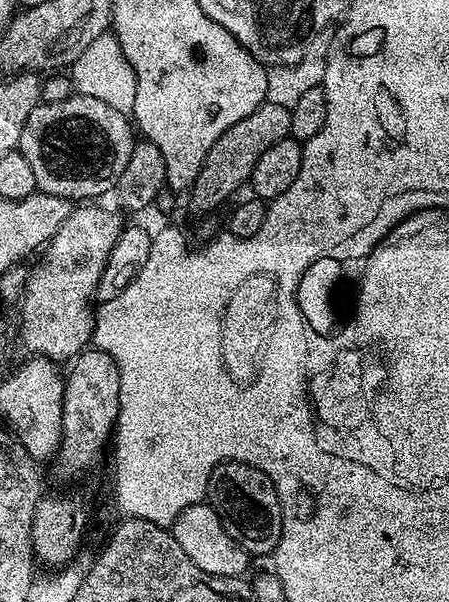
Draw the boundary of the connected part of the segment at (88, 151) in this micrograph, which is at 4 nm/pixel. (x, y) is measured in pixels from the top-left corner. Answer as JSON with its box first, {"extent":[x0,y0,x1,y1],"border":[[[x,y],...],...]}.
{"extent":[19,92,135,200],"border":[[[75,92],[67,100],[41,102],[33,109],[31,116],[27,116],[27,124],[23,124],[19,149],[35,172],[40,193],[70,200],[97,200],[100,194],[108,190],[110,193],[116,187],[119,176],[123,176],[123,168],[127,168],[127,160],[131,160],[134,145],[135,126],[127,115],[115,112],[111,104],[103,104],[103,100],[95,100],[95,96],[83,96]]]}

